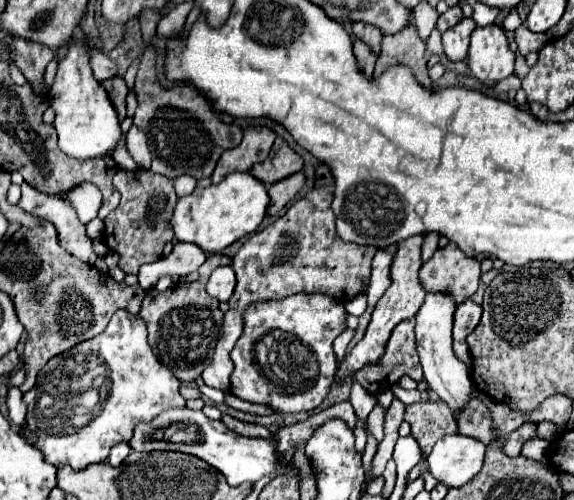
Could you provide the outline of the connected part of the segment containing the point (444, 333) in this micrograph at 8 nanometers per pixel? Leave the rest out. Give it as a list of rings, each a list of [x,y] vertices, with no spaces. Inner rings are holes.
[[[428,292],[424,304],[416,314],[416,346],[420,354],[420,364],[424,368],[424,380],[430,390],[434,390],[440,400],[444,400],[454,414],[458,414],[472,398],[474,384],[470,378],[470,368],[460,362],[452,352],[452,320],[456,302],[448,292]]]

